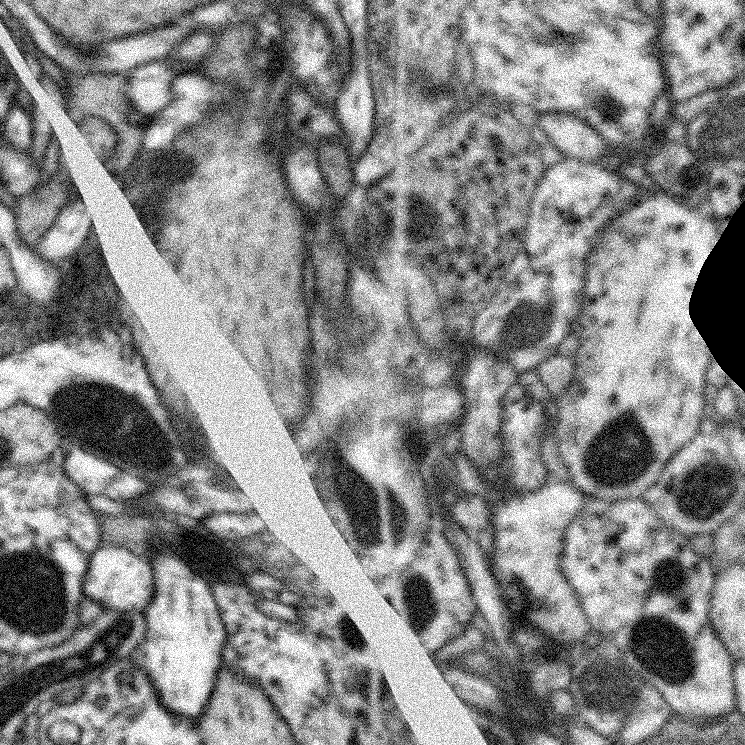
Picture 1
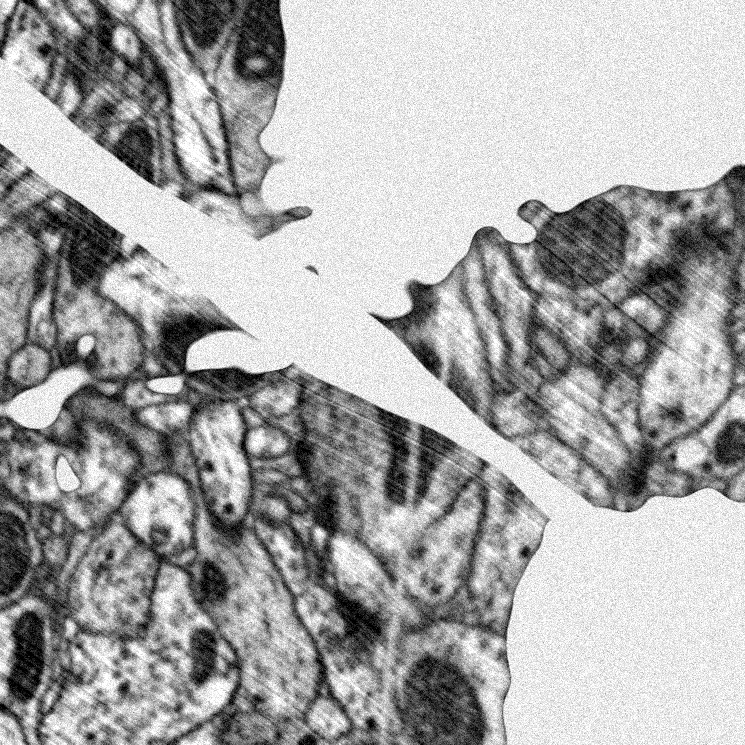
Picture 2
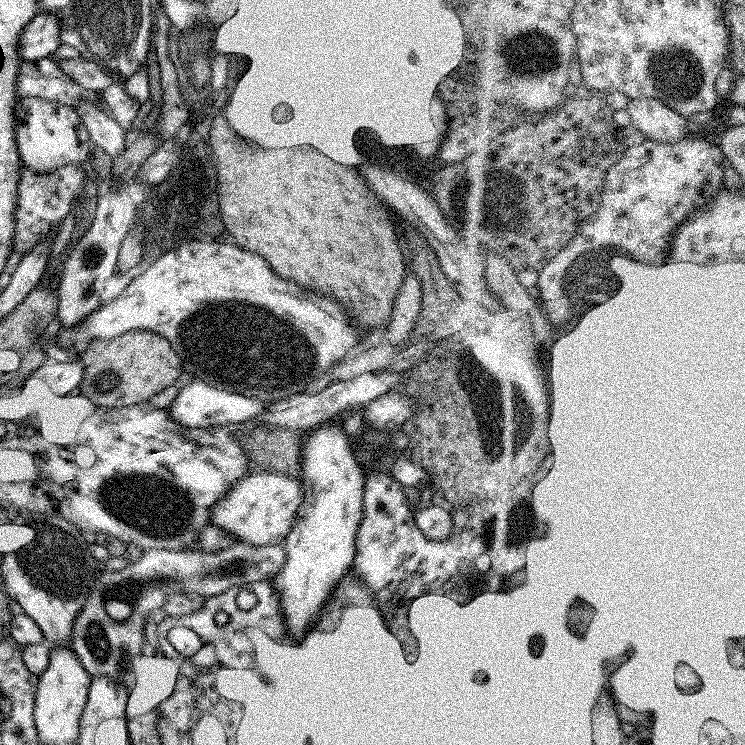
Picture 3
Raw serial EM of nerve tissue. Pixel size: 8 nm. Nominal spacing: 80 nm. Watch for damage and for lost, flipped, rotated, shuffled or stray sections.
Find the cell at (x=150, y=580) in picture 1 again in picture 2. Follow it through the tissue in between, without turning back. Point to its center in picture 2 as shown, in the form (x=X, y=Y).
(x=161, y=510)

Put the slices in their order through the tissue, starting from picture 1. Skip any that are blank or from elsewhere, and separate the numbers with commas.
1, 3, 2

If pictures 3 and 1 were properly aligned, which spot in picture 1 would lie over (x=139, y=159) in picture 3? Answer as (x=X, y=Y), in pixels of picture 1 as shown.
(x=27, y=239)

